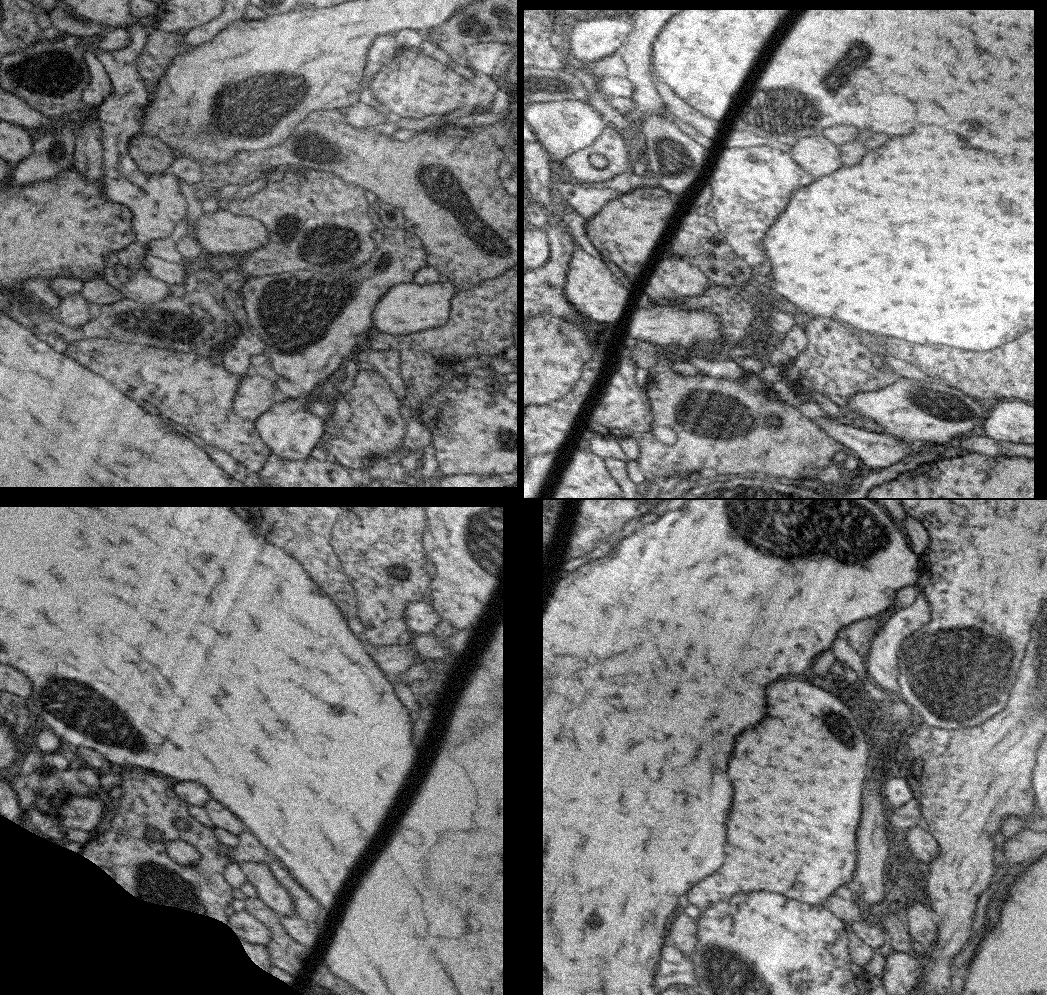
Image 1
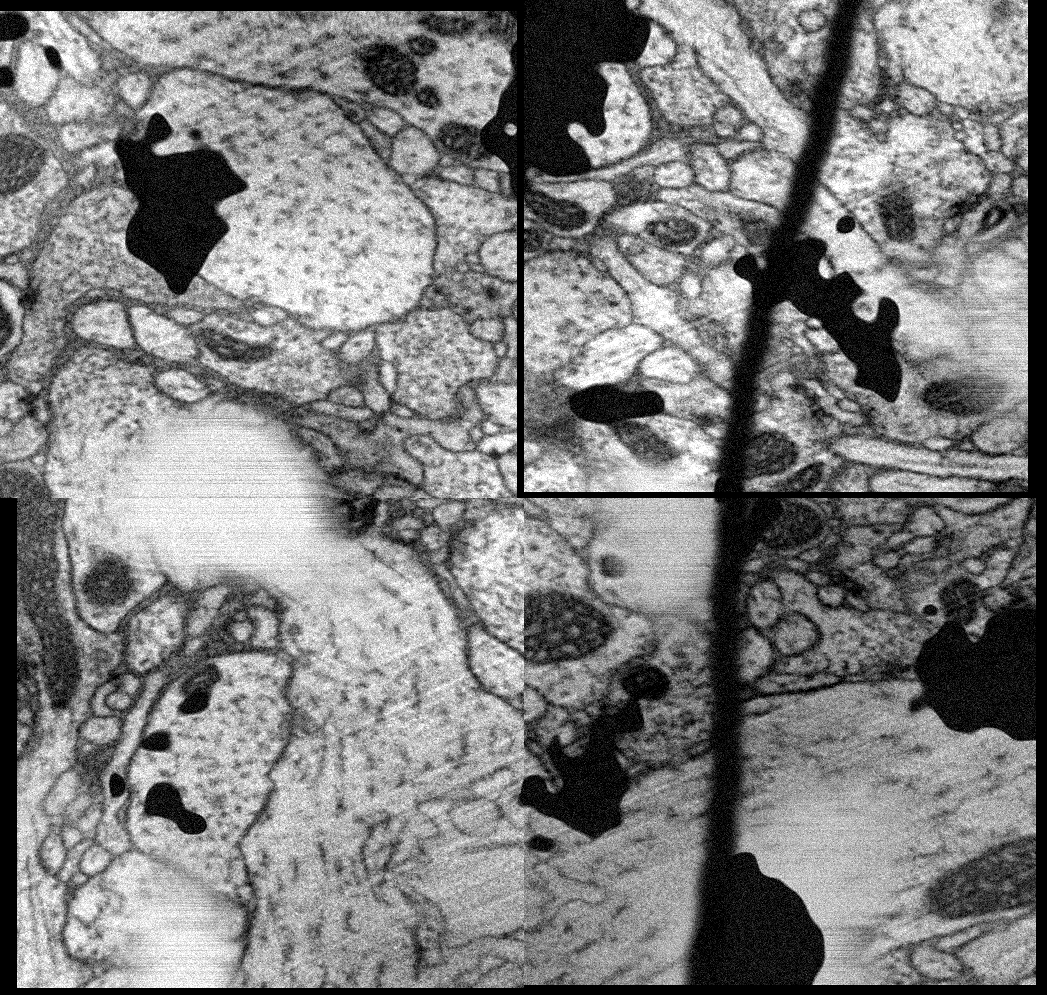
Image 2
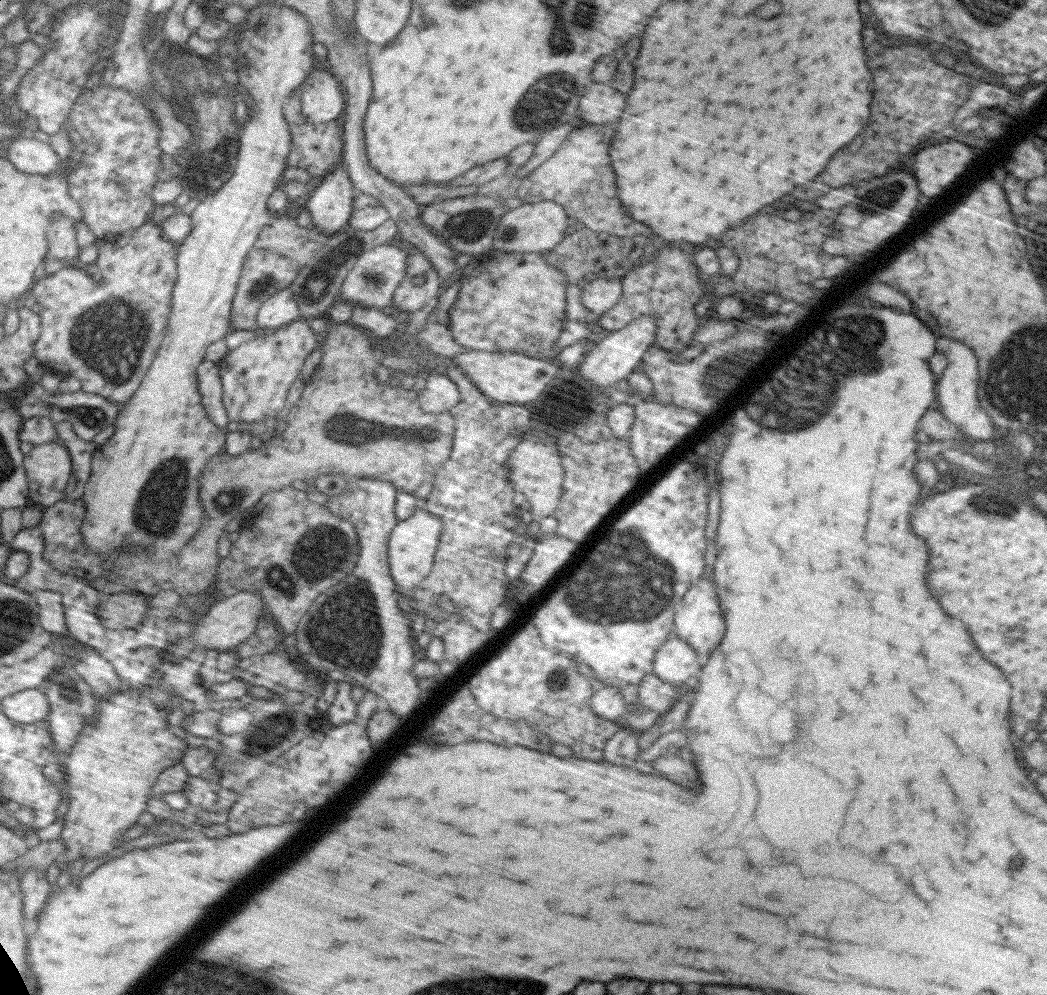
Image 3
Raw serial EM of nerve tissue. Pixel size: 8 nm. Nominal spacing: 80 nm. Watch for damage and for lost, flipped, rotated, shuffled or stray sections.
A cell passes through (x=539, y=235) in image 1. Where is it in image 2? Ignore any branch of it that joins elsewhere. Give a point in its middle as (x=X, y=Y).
(x=673, y=366)

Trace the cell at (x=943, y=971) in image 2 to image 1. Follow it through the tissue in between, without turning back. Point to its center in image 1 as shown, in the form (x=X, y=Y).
(x=4, y=679)

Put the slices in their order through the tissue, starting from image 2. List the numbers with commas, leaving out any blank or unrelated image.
2, 3, 1

